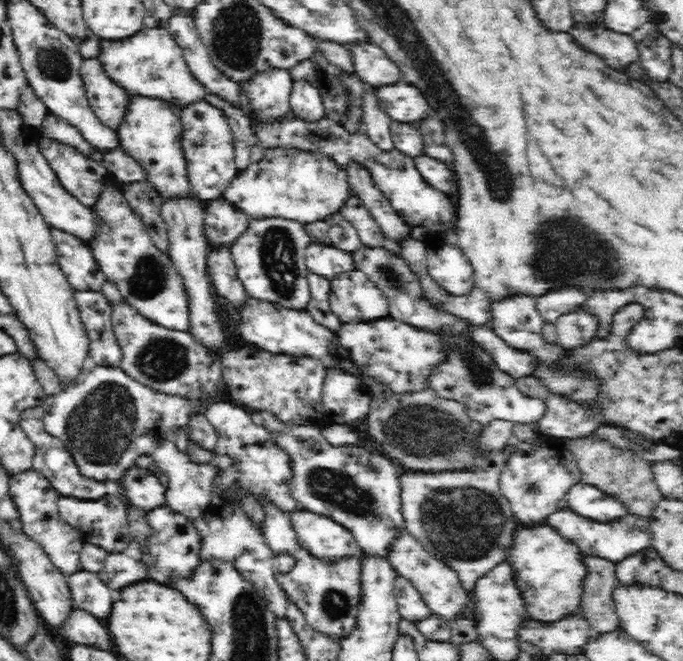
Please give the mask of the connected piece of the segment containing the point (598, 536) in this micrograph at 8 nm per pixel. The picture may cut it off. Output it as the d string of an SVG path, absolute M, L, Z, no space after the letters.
M562 509L554 511L545 522L546 525L554 526L563 537L574 541L588 557L592 556L617 563L627 556L650 547L652 542L649 517L634 514L614 520L612 523L602 523L586 518L574 510Z

